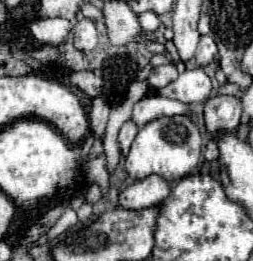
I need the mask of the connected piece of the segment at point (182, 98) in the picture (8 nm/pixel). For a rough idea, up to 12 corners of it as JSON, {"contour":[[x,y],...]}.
{"contour":[[203,68],[179,74],[157,94],[195,104],[211,96],[213,80]]}

